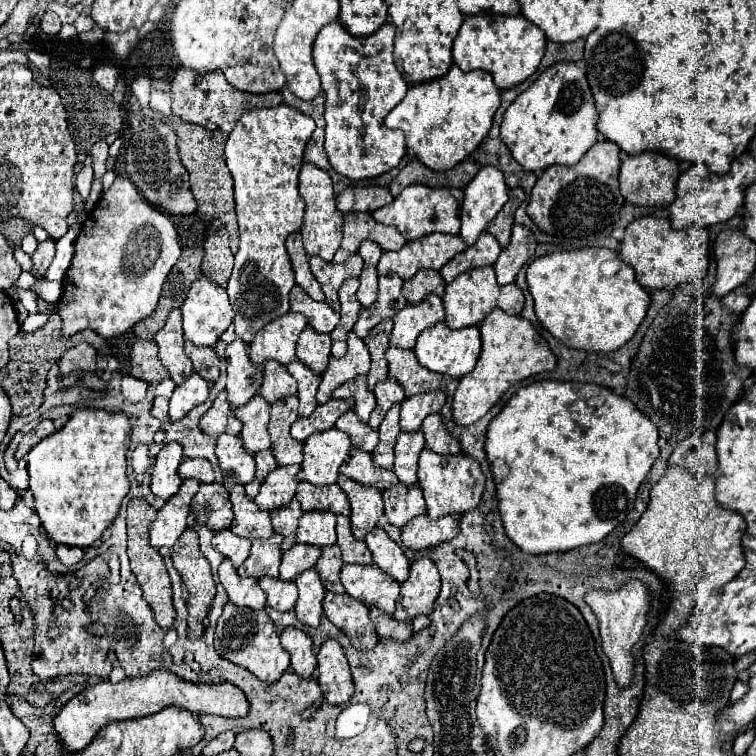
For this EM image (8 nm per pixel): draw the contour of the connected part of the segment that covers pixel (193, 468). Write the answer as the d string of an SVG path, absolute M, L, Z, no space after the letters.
M183 459L179 465L179 477L181 479L197 479L201 483L213 483L213 467L207 459Z

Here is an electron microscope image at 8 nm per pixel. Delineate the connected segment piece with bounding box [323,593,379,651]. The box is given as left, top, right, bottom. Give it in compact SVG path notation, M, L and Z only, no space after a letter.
M327 593L323 599L323 611L327 619L351 639L351 645L355 649L369 651L377 645L377 631L369 619L369 609L365 603L351 599L347 593Z

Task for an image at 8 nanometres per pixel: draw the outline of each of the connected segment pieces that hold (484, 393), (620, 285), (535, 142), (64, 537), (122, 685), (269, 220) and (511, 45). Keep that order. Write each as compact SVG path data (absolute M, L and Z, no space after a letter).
M491 311L479 327L481 331L481 357L475 369L461 377L455 397L453 397L453 421L457 425L471 425L481 419L501 395L515 383L545 371L553 371L557 365L555 355L547 347L547 341L533 329L533 325L523 317L511 317L505 311Z
M587 247L575 251L555 251L537 257L527 269L529 291L535 299L535 315L539 323L563 345L581 351L609 353L625 345L637 331L649 307L649 293L635 281L635 271L619 259L617 253L603 247Z
M555 63L523 91L505 111L501 139L513 159L527 171L543 171L549 165L575 165L597 143L597 111L585 71L575 63Z
M77 409L67 425L45 441L39 441L27 453L27 471L29 471L29 491L35 499L35 511L41 519L43 529L49 539L59 545L69 547L91 547L101 539L103 531L113 523L119 513L121 501L129 491L125 453L129 447L129 419L121 413L107 413L103 409Z
M157 669L145 677L125 677L119 683L103 681L93 687L87 687L85 691L77 693L67 705L55 715L53 719L53 729L57 731L63 751L73 755L83 751L99 733L101 727L113 721L127 721L127 719L139 719L147 717L151 713L157 713L165 707L181 707L191 713L211 713L211 715L221 715L221 717L245 717L249 711L247 697L239 687L229 685L229 683L219 683L219 685L195 685L187 683L171 671Z
M289 107L253 109L243 113L225 145L225 161L235 183L235 213L239 221L239 251L227 285L235 311L233 327L247 345L267 323L289 311L289 291L295 285L285 239L303 225L305 203L297 191L303 151L315 131L315 121Z
M475 15L465 17L455 41L453 41L453 63L463 71L487 71L493 75L495 85L511 89L531 77L543 55L547 39L539 27L529 23L523 15Z

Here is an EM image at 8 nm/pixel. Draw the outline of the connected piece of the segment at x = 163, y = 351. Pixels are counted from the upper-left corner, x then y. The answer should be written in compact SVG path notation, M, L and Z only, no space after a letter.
M173 309L167 317L165 327L155 335L159 347L159 361L167 367L171 379L181 385L191 373L193 365L183 351L183 329L181 329L181 311Z

